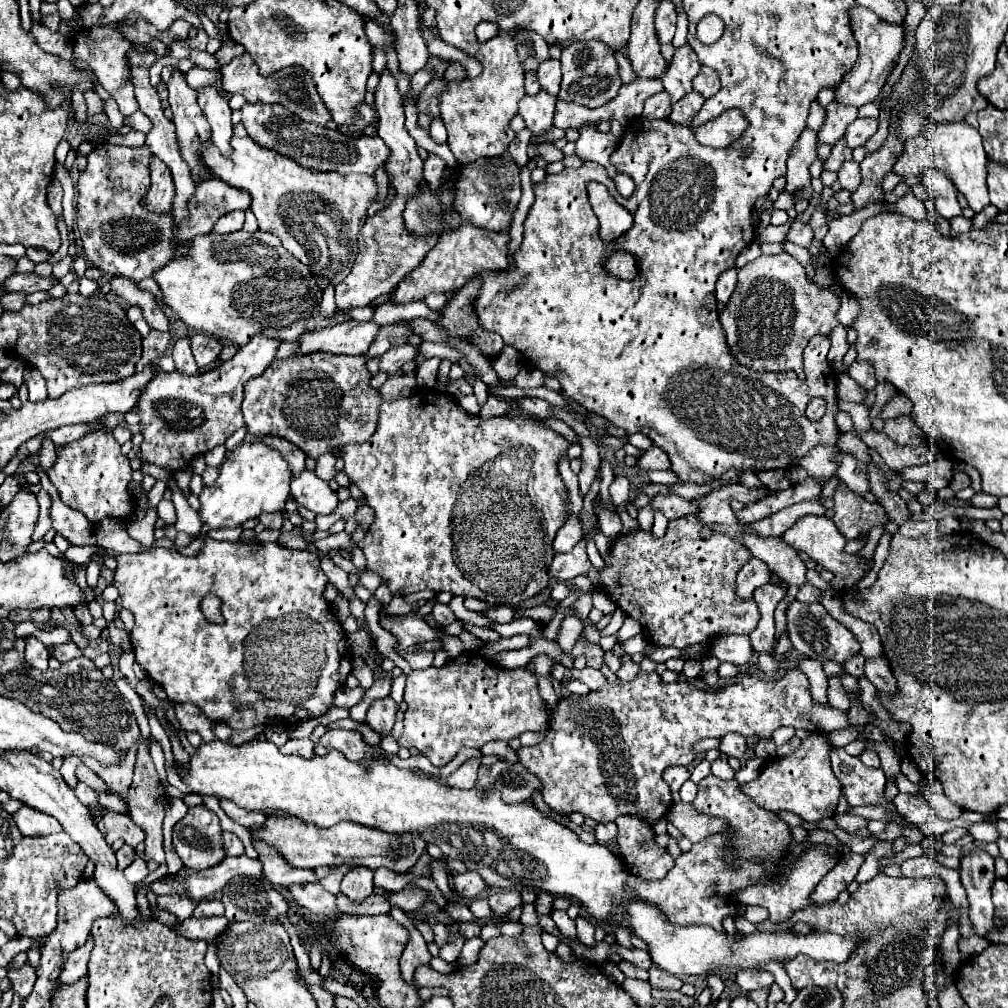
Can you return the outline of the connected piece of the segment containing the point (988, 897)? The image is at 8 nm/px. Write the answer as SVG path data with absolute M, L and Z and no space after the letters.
M984 850L960 856L960 878L970 902L972 930L976 936L986 938L996 928L992 904L992 884L996 880L994 858Z

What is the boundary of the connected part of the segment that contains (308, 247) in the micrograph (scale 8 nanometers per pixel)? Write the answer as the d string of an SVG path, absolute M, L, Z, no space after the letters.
M232 136L230 146L230 156L220 154L214 144L204 146L200 152L214 176L230 186L250 192L250 210L258 220L258 228L278 236L282 246L312 270L320 288L340 284L356 258L356 236L364 224L366 210L378 198L374 176L342 176L338 172L304 168L276 150L262 148L250 136Z

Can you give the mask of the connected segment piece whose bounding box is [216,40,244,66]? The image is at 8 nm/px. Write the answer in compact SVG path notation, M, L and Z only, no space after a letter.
M228 42L228 44L224 44L220 50L218 50L218 54L216 54L216 58L218 58L218 62L220 62L220 66L224 66L224 62L228 62L228 58L232 56L238 56L238 54L242 54L244 52L244 48L242 48L241 44L238 42Z

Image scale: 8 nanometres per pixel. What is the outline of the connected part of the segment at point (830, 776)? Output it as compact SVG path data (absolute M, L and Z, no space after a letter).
M812 732L802 740L796 752L788 756L778 756L768 760L760 776L740 788L748 794L758 806L766 810L788 810L798 814L806 822L820 822L824 818L832 818L834 810L840 802L842 786L832 772L830 766L830 740L826 732Z

